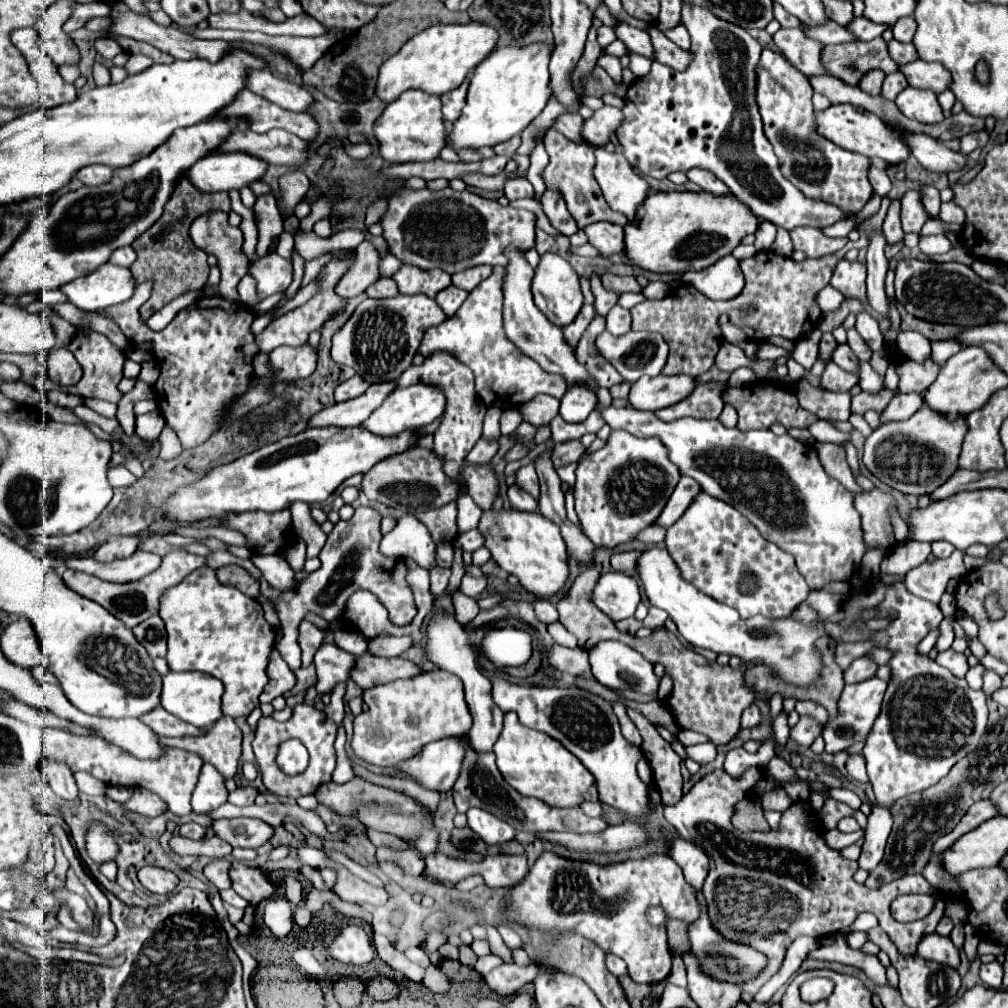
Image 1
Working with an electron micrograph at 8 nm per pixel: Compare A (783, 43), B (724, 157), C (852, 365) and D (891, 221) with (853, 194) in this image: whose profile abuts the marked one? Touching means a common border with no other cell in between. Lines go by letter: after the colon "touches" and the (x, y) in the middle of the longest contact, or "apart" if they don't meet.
A: touches (792, 65)
B: touches (776, 155)
C: apart
D: apart

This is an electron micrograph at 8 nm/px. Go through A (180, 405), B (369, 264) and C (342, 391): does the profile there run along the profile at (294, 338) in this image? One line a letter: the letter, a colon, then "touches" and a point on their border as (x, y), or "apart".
A: touches (256, 343)
B: touches (340, 278)
C: apart

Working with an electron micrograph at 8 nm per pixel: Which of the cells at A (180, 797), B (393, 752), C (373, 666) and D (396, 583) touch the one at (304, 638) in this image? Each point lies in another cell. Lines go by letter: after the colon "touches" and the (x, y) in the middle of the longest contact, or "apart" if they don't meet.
A: apart
B: apart
C: apart
D: touches (298, 643)

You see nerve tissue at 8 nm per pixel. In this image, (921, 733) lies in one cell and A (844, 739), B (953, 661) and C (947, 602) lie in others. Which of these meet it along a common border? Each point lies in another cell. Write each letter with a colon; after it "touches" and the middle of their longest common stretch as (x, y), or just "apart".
A: touches (879, 712)
B: touches (948, 670)
C: touches (940, 610)

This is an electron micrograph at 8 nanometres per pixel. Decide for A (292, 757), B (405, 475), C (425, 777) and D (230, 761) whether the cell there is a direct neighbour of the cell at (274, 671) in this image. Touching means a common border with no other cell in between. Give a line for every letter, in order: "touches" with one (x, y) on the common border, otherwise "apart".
A: apart
B: apart
C: apart
D: apart

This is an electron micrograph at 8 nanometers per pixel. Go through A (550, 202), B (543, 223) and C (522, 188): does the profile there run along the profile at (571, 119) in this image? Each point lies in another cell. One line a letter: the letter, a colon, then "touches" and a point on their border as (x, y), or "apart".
A: apart
B: apart
C: apart

